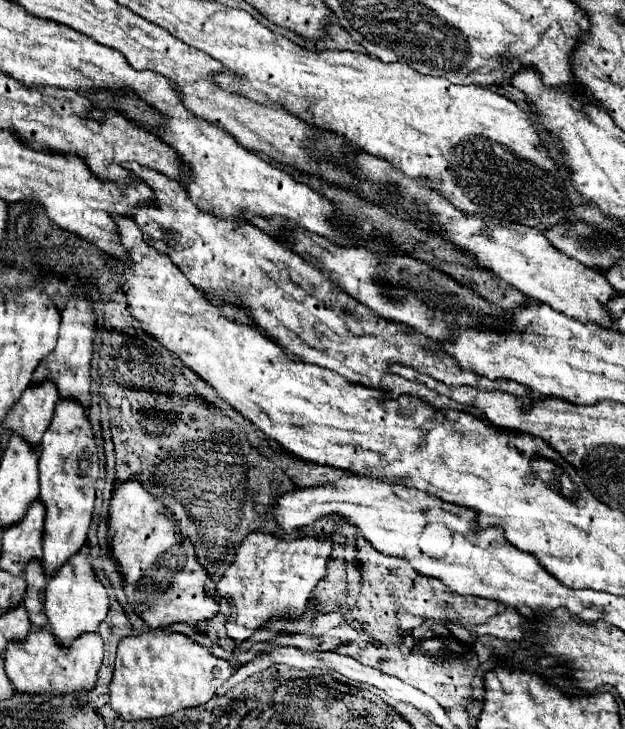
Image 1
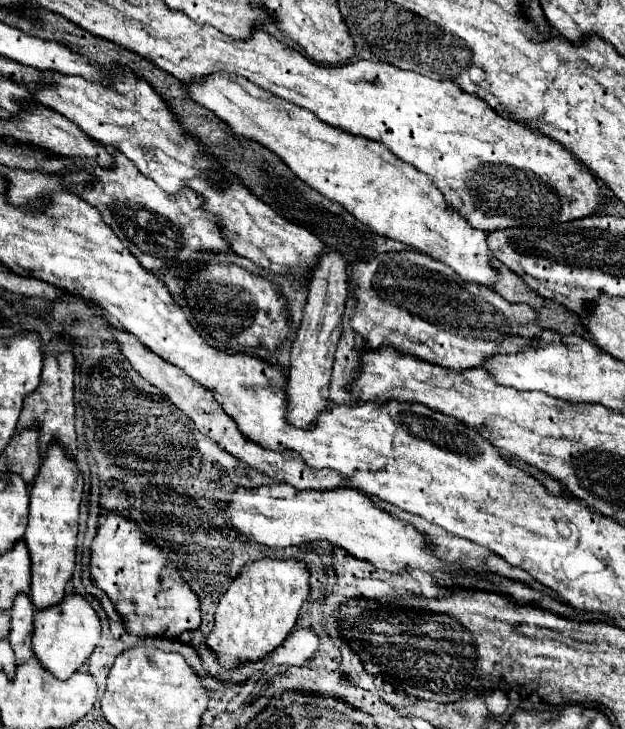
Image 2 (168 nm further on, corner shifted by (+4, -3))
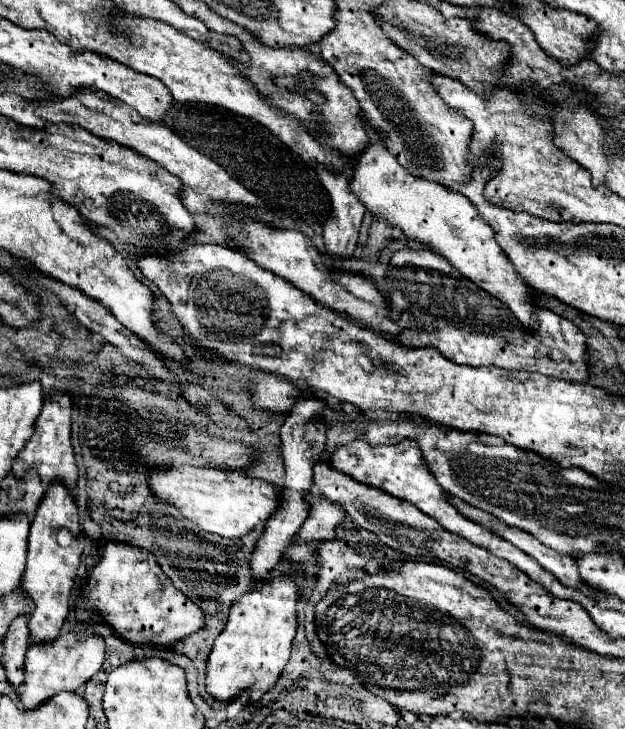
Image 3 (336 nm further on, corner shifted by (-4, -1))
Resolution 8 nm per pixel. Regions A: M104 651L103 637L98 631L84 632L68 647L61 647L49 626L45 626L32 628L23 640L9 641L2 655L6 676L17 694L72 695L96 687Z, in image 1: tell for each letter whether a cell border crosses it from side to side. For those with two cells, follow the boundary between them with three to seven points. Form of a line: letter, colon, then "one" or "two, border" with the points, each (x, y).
A: one

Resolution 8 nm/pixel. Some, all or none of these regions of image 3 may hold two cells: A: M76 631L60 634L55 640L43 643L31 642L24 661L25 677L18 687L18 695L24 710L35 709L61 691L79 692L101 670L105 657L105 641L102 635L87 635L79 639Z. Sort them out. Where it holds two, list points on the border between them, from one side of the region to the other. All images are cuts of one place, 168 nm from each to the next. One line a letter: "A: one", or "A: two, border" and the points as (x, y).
A: one

